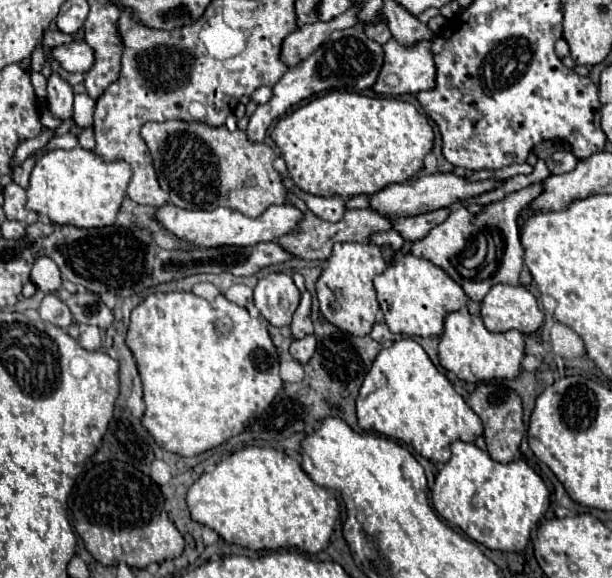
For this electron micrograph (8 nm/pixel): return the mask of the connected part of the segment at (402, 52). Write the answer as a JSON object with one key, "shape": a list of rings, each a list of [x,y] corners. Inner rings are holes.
{"shape":[[[390,39],[384,45],[384,65],[372,89],[378,95],[418,93],[418,91],[432,89],[434,79],[436,79],[436,67],[430,53],[430,41],[404,47],[398,41]],[[384,73],[396,73],[400,77],[400,85],[396,87],[384,85],[384,77],[386,77]]]}

